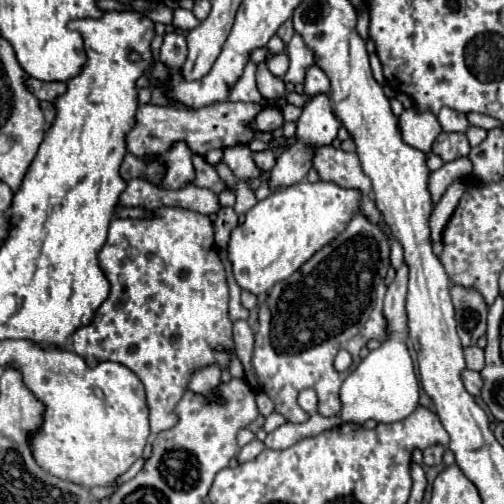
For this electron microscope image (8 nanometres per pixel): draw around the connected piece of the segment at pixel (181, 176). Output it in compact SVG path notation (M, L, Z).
M184 142L174 144L174 148L162 156L150 156L144 160L152 160L152 158L158 158L160 162L166 164L166 176L162 182L162 188L166 188L166 190L178 190L194 178L192 150Z

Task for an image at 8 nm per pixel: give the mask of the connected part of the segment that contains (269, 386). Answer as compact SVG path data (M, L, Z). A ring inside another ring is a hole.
M356 214L348 228L330 244L326 244L320 252L316 252L308 262L304 262L290 278L280 280L268 292L266 302L260 306L258 316L258 332L256 332L256 346L252 354L252 364L256 370L256 378L262 390L270 396L280 412L288 422L306 422L304 410L298 406L296 396L304 388L312 388L318 394L318 414L322 416L336 416L340 412L340 384L356 370L356 364L361 361L360 350L367 343L376 339L386 338L386 320L383 315L384 296L387 285L384 282L386 270L390 266L390 240L380 230L380 226L372 224L362 214ZM344 348L352 354L352 366L346 372L334 370L334 358L338 350Z

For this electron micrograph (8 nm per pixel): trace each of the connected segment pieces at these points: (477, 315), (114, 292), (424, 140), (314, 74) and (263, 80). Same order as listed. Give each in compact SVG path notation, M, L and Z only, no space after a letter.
M460 284L450 286L452 304L456 310L458 336L462 346L474 346L476 340L486 332L486 312L488 306L484 298L474 288L464 288Z
M172 206L148 212L150 218L114 218L110 222L108 240L98 254L100 268L110 282L110 296L96 310L92 322L72 334L72 348L88 364L112 360L136 372L146 388L150 430L152 434L158 434L178 422L172 408L186 392L194 370L206 368L210 364L228 368L230 354L216 352L216 346L232 346L232 322L228 318L226 270L214 244L212 220L204 214Z
M408 108L402 112L400 130L402 130L404 142L422 152L430 152L432 142L442 132L432 112L420 112L416 108Z
M310 66L310 68L308 68L303 86L304 94L306 94L308 98L318 96L318 94L322 92L322 89L324 94L330 92L330 80L328 80L326 72L322 72L318 66Z
M260 62L260 64L258 64L256 84L258 84L260 94L262 94L266 100L280 98L280 96L284 94L284 80L272 76L272 72L270 72L268 66L266 66L266 62Z

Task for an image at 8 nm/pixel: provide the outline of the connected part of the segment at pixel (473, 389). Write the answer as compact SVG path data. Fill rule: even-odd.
M464 370L462 372L462 382L464 382L464 388L472 394L472 396L478 396L480 394L480 388L482 388L482 378L478 372L472 372L472 370Z

